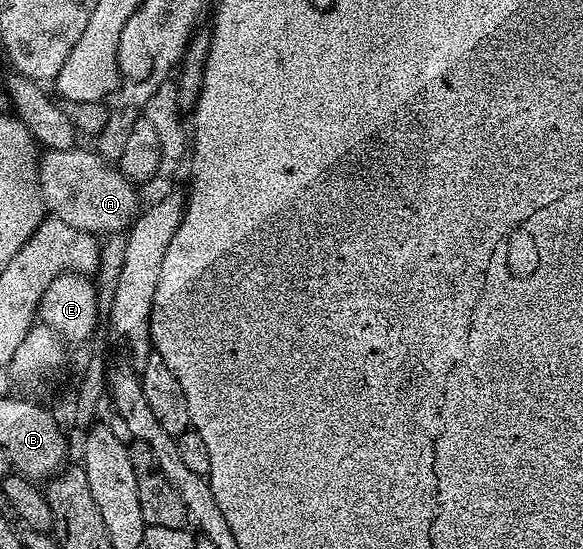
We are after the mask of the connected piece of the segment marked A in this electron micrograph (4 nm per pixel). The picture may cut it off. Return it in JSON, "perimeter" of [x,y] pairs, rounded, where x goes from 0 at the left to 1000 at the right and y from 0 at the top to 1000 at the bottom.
{"perimeter":[[[79,273],[69,284],[67,337],[75,379],[132,419],[173,432],[220,419],[242,384],[233,339],[161,273]]]}

